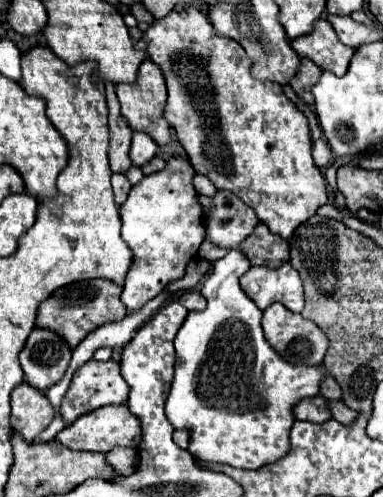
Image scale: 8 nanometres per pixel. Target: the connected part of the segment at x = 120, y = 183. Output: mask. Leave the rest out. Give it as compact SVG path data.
M117 173L111 177L111 183L113 183L113 191L115 191L115 203L117 205L123 205L123 201L127 199L127 193L131 189L131 183L127 181L125 173Z

